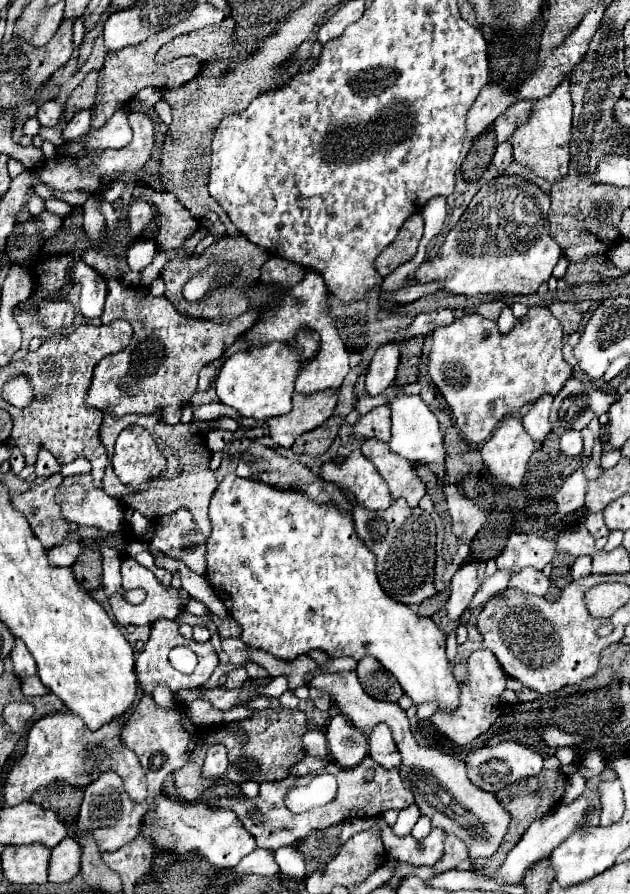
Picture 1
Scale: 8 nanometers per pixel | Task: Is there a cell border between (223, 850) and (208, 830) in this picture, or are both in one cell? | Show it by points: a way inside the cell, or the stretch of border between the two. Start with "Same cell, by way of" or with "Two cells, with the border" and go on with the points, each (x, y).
Same cell, by way of (223, 847)

